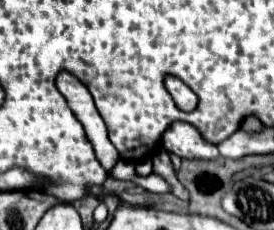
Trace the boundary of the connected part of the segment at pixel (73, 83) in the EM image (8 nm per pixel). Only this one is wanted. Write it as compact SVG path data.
M61 72L57 76L57 88L67 100L77 119L82 123L86 136L92 143L97 160L105 170L111 170L119 160L115 146L109 142L106 125L95 108L93 96L83 86L83 82L71 72Z

